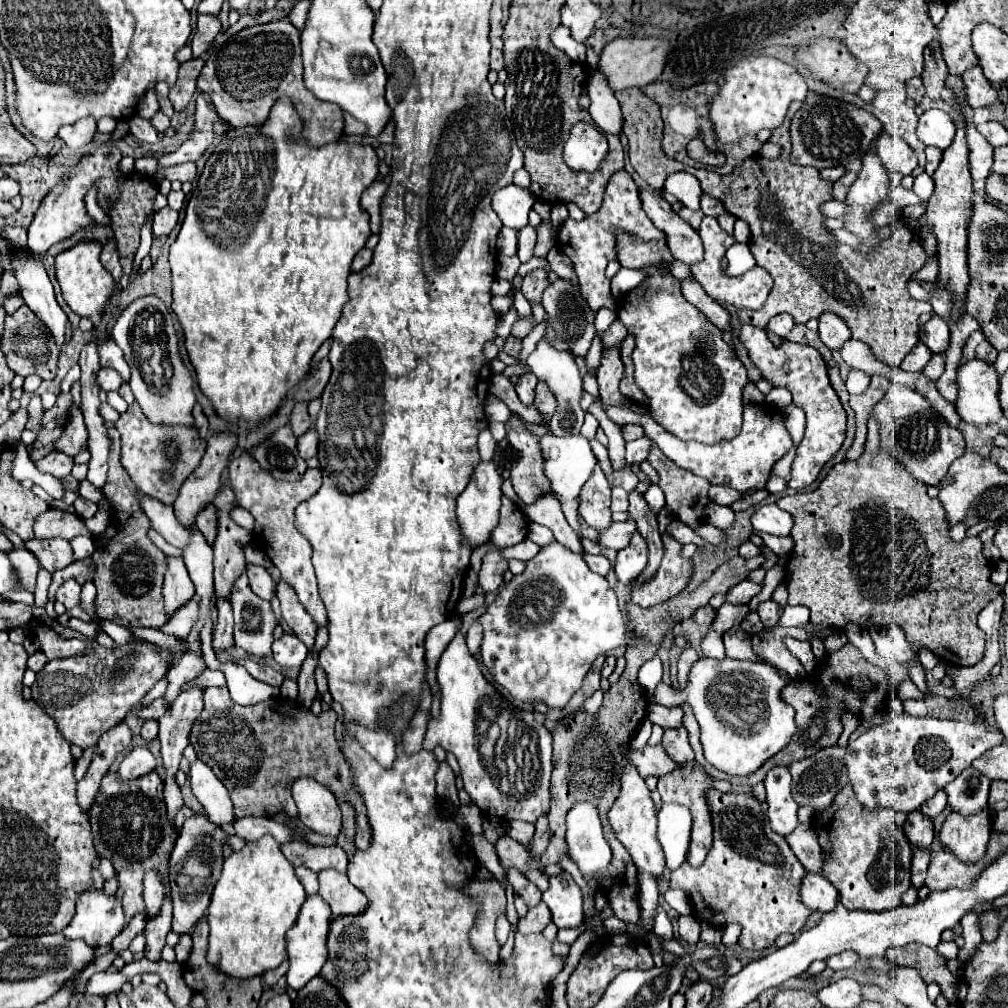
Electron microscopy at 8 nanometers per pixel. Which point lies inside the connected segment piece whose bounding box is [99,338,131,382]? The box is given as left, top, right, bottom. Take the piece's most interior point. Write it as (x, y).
(111, 357)

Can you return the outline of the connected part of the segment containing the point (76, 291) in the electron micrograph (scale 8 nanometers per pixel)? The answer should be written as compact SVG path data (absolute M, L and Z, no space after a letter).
M81 242L75 248L61 252L55 258L55 270L57 270L57 280L63 290L63 298L71 306L71 310L83 318L93 320L93 324L101 324L103 320L103 304L111 298L115 290L113 276L103 268L99 262L101 254L101 244L99 242Z

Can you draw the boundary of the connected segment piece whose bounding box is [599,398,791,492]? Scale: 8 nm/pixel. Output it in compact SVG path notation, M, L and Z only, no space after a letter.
M599 398L600 405L603 407L607 416L611 420L615 420L617 424L639 424L645 430L645 436L653 438L655 444L659 446L659 450L673 460L677 466L707 478L711 484L719 484L719 486L729 486L737 492L749 492L753 488L763 490L767 480L769 480L769 472L773 468L773 464L783 458L789 448L791 448L791 436L783 424L783 414L777 406L771 404L759 404L759 406L745 406L743 412L743 428L739 432L737 438L733 440L723 440L717 444L701 444L701 442L683 442L679 438L675 438L673 434L667 434L661 426L657 426L655 420L651 420L649 416L639 416L629 409L620 407L605 406Z

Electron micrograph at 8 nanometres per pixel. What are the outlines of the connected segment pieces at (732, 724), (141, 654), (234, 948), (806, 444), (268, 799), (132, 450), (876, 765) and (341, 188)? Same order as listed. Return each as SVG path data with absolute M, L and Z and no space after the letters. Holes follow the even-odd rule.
M707 658L693 662L687 686L681 692L685 704L693 708L701 728L705 758L717 770L733 776L749 776L773 754L783 750L795 734L793 706L783 702L781 690L789 684L769 662Z
M145 642L117 646L117 650L97 646L97 652L87 652L79 658L49 660L31 686L33 700L43 706L49 718L55 718L57 730L67 742L81 748L93 746L103 732L119 724L127 710L167 674L167 666L149 646Z
M263 836L241 852L233 852L223 862L207 908L207 924L211 928L207 962L221 974L239 980L277 968L287 958L285 934L295 924L303 902L305 890L271 836Z
M743 326L741 328L741 342L747 346L751 360L757 364L757 368L763 372L763 378L771 380L775 386L785 386L793 394L793 402L805 410L807 414L807 430L805 438L797 448L793 466L791 466L791 488L803 490L809 484L813 484L821 472L821 468L837 454L845 440L845 410L835 394L835 390L829 384L825 362L821 360L819 352L811 346L795 344L795 342L783 342L779 348L771 344L765 330L755 326Z
M205 688L203 702L205 702L203 712L191 728L189 742L195 748L199 760L205 762L229 790L229 796L231 796L233 808L235 808L235 818L243 818L243 816L273 818L279 812L297 816L297 806L291 796L291 782L293 782L293 778L309 776L313 780L317 780L319 784L327 786L331 792L335 792L337 798L345 798L347 802L351 802L355 806L355 810L357 810L355 844L359 850L367 850L371 846L373 834L371 834L371 824L367 820L367 808L365 808L363 800L359 798L359 794L355 792L355 786L351 782L353 780L351 766L337 748L337 740L335 740L337 714L335 714L335 710L325 710L319 716L315 716L311 710L305 710L297 702L291 702L285 698L259 702L255 706L239 706L231 700L227 688Z
M137 402L128 406L127 412L121 414L114 426L121 436L121 464L135 486L163 504L173 506L185 478L199 466L205 454L205 438L199 436L195 426L167 426L149 422ZM163 472L171 472L171 478L163 480Z
M899 714L891 718L891 722L871 726L871 730L849 742L849 782L867 808L883 806L913 812L971 766L979 754L987 752L991 746L999 746L1003 740L1001 730L981 722L951 722Z
M281 98L273 106L265 126L235 128L215 146L215 152L207 160L199 176L197 188L193 190L193 196L187 204L185 220L179 230L179 236L171 244L171 254L169 254L171 286L173 286L171 310L175 312L181 324L185 350L197 374L197 386L211 400L217 416L223 418L227 424L239 424L239 420L245 420L249 426L261 426L269 422L279 414L279 408L283 406L291 388L309 374L315 352L331 336L331 330L335 328L335 322L339 320L339 314L345 302L349 300L347 276L351 274L351 262L355 254L365 246L367 238L371 236L369 218L361 210L359 200L361 200L361 194L377 180L377 176L379 176L379 160L373 146L361 146L361 144L349 146L345 140L327 144L323 148L307 146L305 140L301 138L299 116L295 114L295 108L287 98Z

